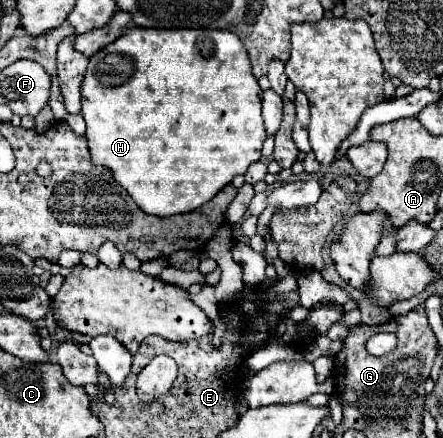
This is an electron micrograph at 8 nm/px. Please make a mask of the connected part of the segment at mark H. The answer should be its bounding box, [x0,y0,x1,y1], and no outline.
[81,28,267,216]

